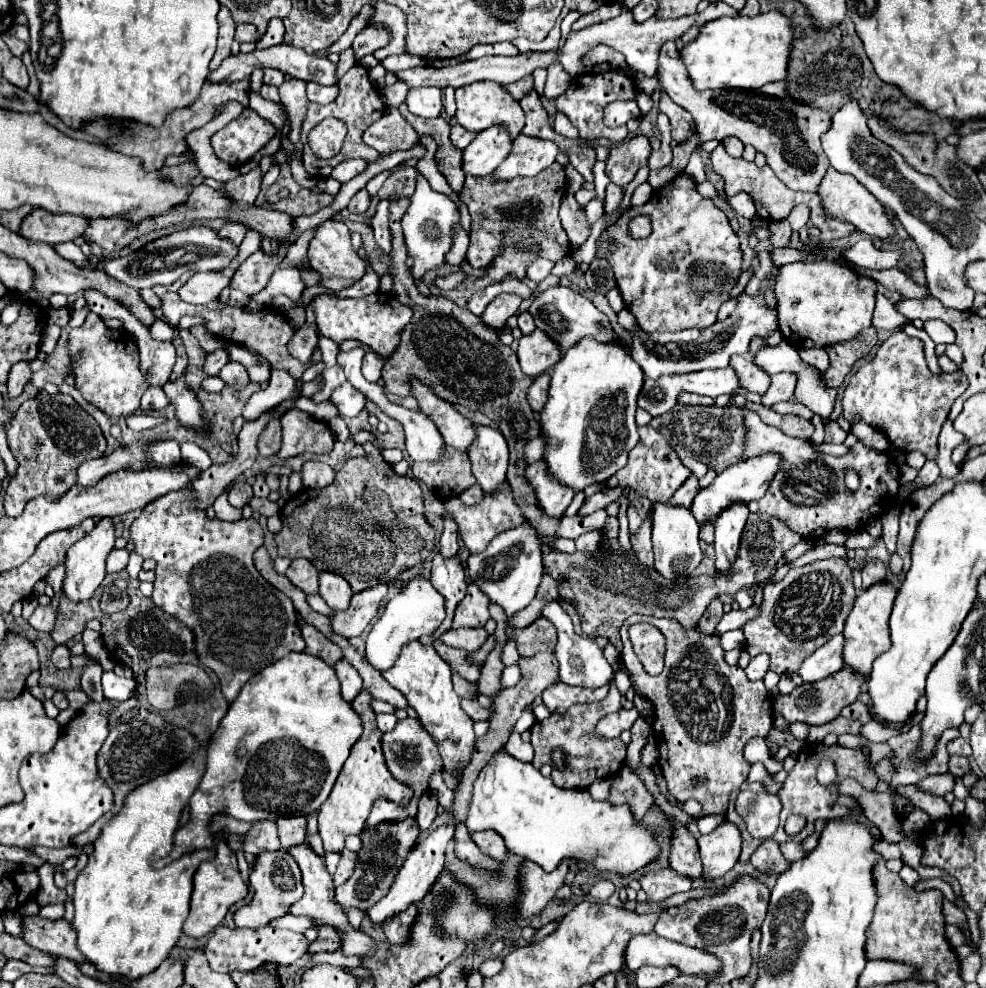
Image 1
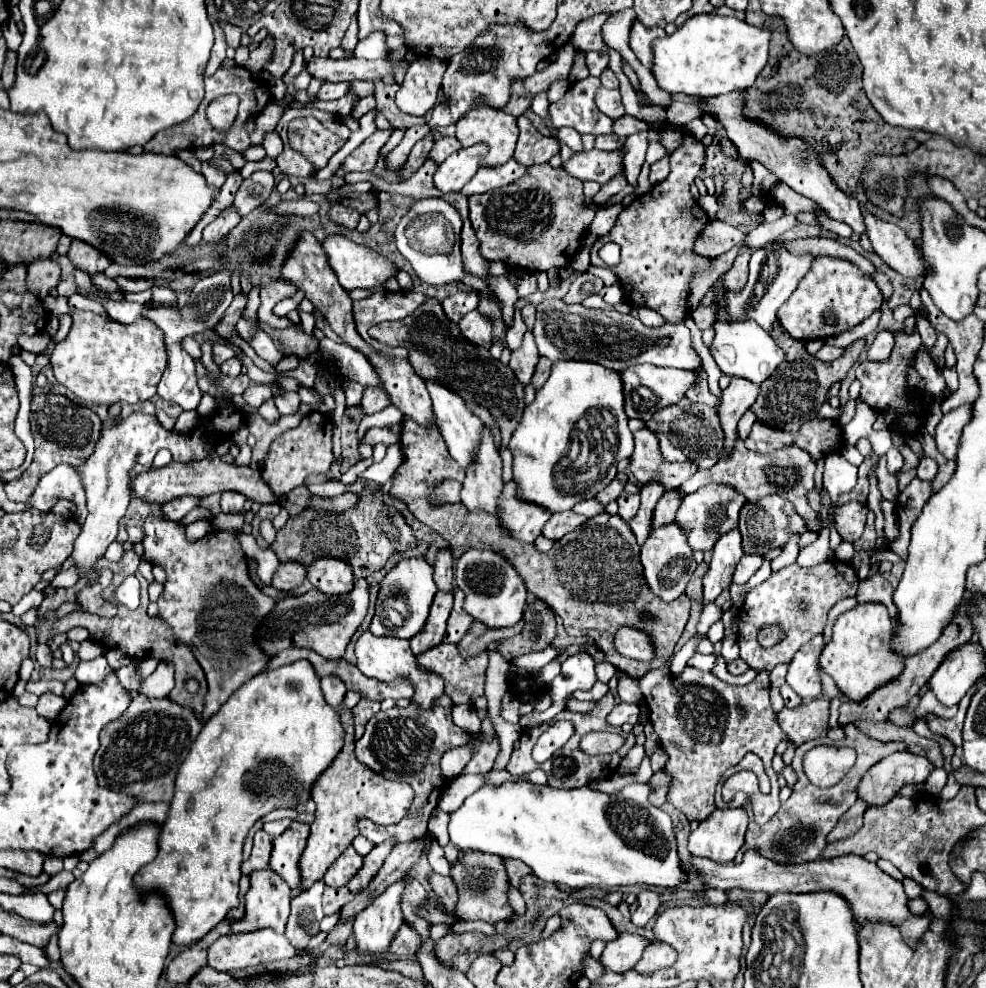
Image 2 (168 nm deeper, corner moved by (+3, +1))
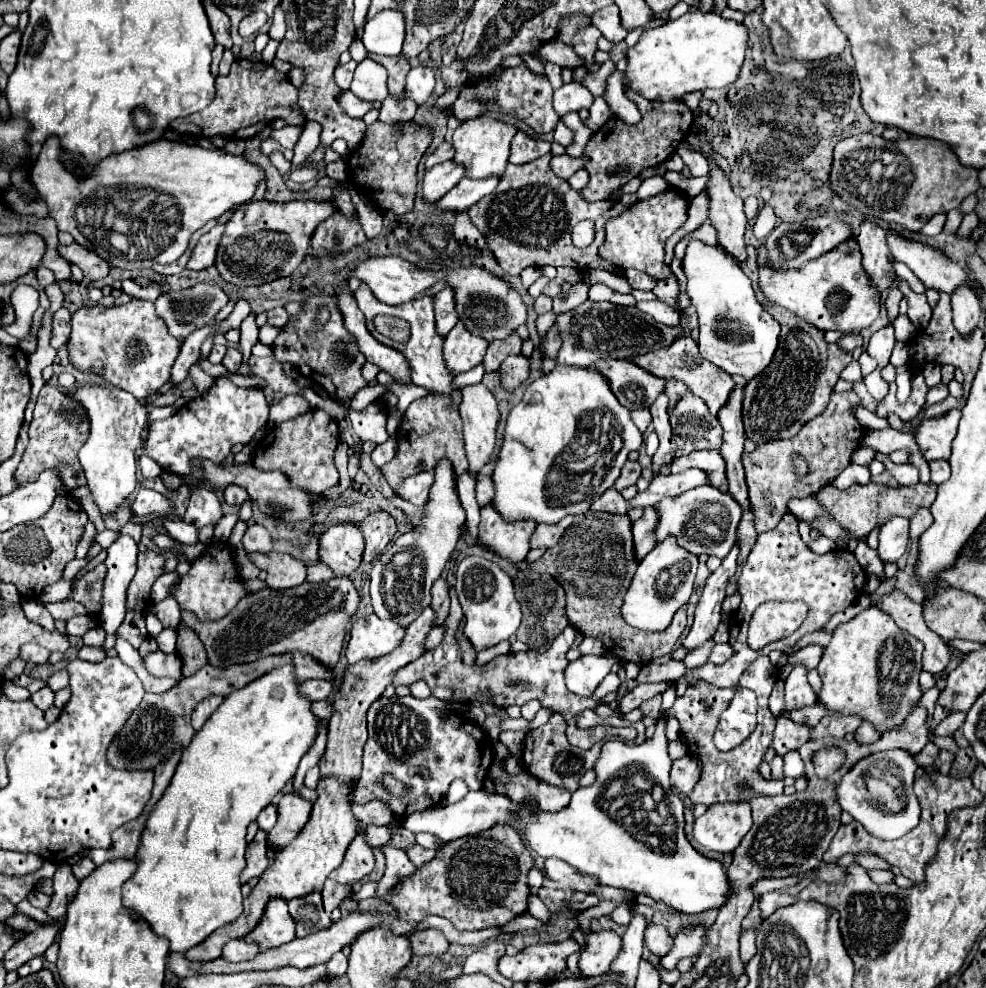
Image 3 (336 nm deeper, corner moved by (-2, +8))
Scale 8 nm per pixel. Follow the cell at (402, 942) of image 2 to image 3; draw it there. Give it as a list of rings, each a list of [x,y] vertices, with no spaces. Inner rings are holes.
[[[429,928],[427,932],[417,932],[411,938],[411,948],[417,956],[441,956],[447,952],[449,942],[439,930]]]

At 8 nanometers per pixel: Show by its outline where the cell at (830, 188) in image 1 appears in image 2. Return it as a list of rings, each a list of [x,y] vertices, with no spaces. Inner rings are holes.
[[[860,205],[864,225],[868,239],[872,243],[872,249],[898,273],[906,277],[918,277],[926,273],[926,261],[918,255],[914,241],[906,237],[906,233],[888,221],[882,221],[866,211],[864,205]]]

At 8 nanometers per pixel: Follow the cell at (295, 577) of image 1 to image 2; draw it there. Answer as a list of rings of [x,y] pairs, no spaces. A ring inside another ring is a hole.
[[[296,561],[280,563],[280,567],[272,579],[272,587],[282,589],[282,591],[292,591],[304,583],[306,571],[308,571],[308,567],[304,567],[302,563],[296,563]]]

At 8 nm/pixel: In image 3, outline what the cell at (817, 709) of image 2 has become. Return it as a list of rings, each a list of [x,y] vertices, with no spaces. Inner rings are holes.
[[[779,716],[775,732],[773,732],[771,748],[779,756],[783,756],[783,754],[787,754],[791,750],[797,750],[799,746],[803,746],[809,740],[809,730],[811,728],[803,728],[801,724],[795,724],[787,716]]]

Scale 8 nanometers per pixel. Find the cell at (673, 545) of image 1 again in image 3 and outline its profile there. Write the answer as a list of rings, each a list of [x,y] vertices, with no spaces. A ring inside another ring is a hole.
[[[671,536],[671,540],[657,544],[653,548],[653,552],[649,552],[641,560],[641,564],[631,580],[631,586],[629,586],[623,606],[621,606],[623,620],[641,630],[663,632],[671,624],[673,614],[689,602],[689,596],[693,592],[695,574],[697,574],[697,558],[691,556],[691,552],[683,552],[683,548],[679,548],[675,544],[673,536]]]

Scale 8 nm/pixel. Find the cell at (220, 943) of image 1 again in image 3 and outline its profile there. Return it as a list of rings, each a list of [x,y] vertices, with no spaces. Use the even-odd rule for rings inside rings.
[[[229,940],[223,946],[221,958],[227,962],[245,962],[245,960],[255,958],[257,954],[259,954],[257,944],[247,944],[245,940]]]

